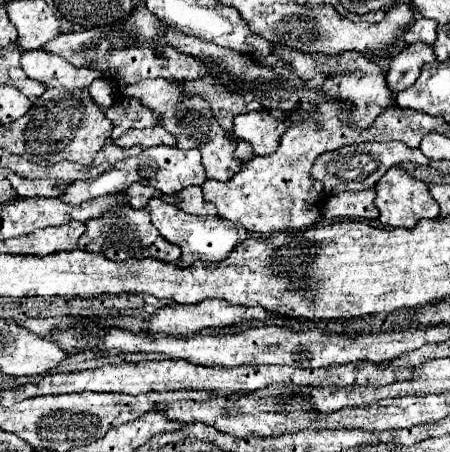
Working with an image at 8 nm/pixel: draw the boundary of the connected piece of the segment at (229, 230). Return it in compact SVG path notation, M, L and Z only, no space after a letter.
M152 197L148 201L148 211L150 211L152 223L160 231L160 235L166 241L182 247L182 257L178 261L178 265L182 265L182 267L192 265L198 259L222 261L238 245L238 231L232 221L226 221L220 217L192 217L192 215L184 213L182 209L178 209L176 205L166 203L162 197Z

